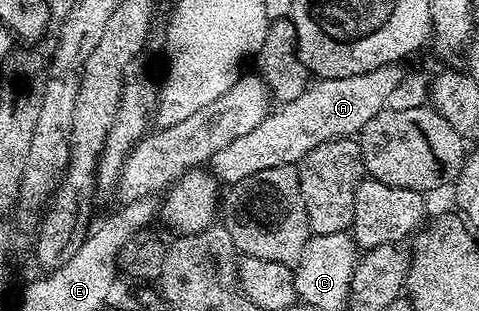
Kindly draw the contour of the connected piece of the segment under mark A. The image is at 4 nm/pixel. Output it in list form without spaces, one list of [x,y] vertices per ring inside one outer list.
[[[386,64],[367,74],[349,78],[319,79],[303,89],[291,101],[285,101],[280,110],[271,111],[254,130],[239,136],[212,156],[211,173],[224,184],[243,181],[250,174],[271,169],[279,164],[299,163],[314,147],[336,138],[353,137],[387,107],[390,94],[406,77],[397,64]]]

